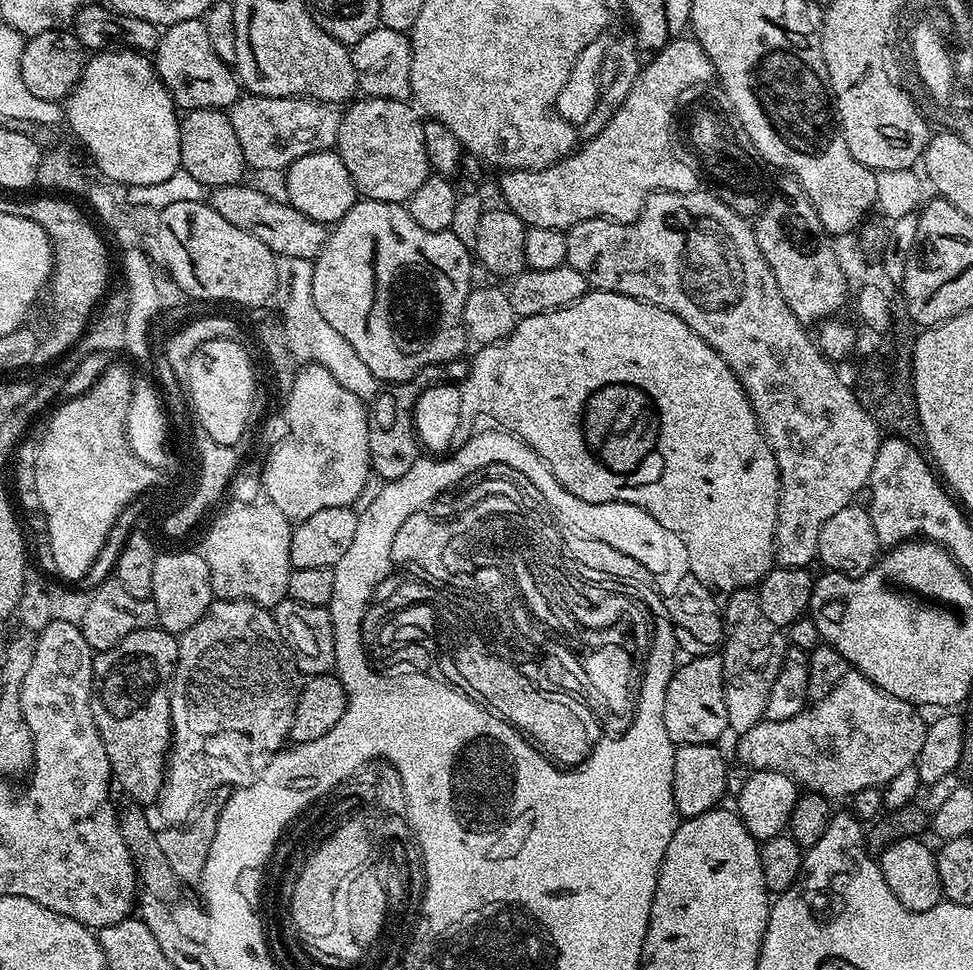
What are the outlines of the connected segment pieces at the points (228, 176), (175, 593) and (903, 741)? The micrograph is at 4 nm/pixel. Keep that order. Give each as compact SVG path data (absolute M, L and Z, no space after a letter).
M193 108L183 113L180 122L180 167L208 190L241 183L246 165L242 145L230 126L227 111L219 108Z
M164 552L157 555L154 562L154 590L151 600L156 607L159 627L166 632L183 634L206 614L212 604L212 583L210 566L206 566L203 555L196 552Z
M850 670L826 698L815 701L802 714L786 718L786 722L763 719L750 730L739 733L735 759L748 770L786 774L801 789L817 792L819 796L850 798L858 790L889 784L894 774L915 765L928 729L926 720L916 712L919 712L917 705L886 694L886 690L874 686L862 673Z

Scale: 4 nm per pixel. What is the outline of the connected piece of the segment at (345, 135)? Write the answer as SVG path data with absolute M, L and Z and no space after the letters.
M377 96L353 99L343 109L334 150L350 170L350 178L363 199L404 204L426 182L430 167L423 137L425 121L419 115L408 100Z

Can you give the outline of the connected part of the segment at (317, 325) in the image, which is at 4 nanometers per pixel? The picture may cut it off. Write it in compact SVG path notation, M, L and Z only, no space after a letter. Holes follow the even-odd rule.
M276 258L276 295L274 308L281 320L284 321L284 336L288 340L288 351L297 361L320 364L334 376L346 390L358 394L365 402L371 401L378 391L378 381L370 374L368 367L354 354L354 346L318 314L318 306L314 306L314 290L312 279L313 261L306 258ZM300 359L300 360L299 360Z

